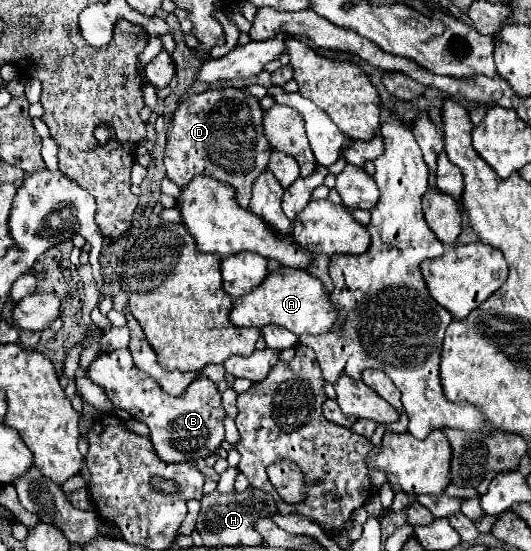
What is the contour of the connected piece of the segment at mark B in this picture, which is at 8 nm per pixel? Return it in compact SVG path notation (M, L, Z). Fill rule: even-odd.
M118 349L110 353L102 351L100 357L96 357L90 363L86 377L106 391L108 399L116 409L126 409L132 415L132 419L148 425L154 451L166 463L206 459L214 455L220 443L224 441L222 419L226 411L220 403L220 393L216 385L206 377L196 377L188 385L184 395L166 395L160 389L160 385L156 385L156 381L152 381L146 373L140 373L140 369L136 369L132 353L128 349Z

